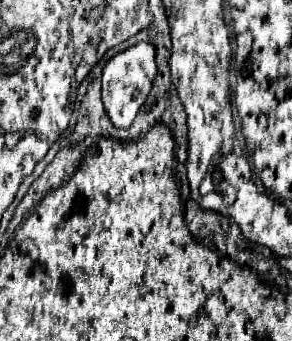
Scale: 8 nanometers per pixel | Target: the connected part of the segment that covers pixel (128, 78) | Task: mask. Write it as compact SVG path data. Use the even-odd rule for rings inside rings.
M136 44L120 54L116 54L102 70L102 104L116 128L128 128L130 122L136 118L140 106L144 104L152 80L156 76L156 62L154 62L154 46L150 44Z

